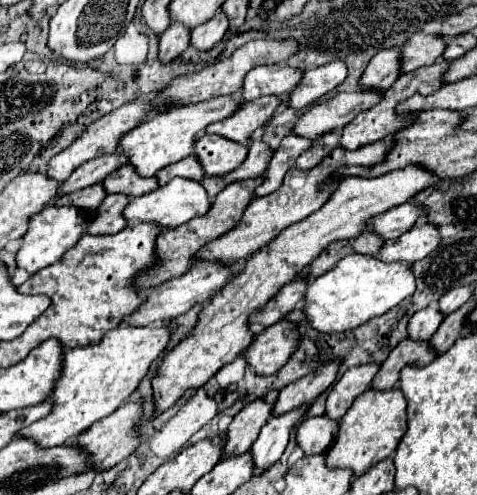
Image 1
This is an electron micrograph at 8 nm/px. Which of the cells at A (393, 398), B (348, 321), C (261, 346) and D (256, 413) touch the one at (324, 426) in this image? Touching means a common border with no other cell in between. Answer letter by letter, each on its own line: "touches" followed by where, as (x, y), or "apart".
A: touches (334, 438)
B: apart
C: apart
D: apart

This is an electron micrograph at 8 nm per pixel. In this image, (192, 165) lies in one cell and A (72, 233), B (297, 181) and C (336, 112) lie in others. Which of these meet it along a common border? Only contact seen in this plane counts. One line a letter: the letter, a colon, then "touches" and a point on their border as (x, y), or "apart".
A: apart
B: apart
C: apart

